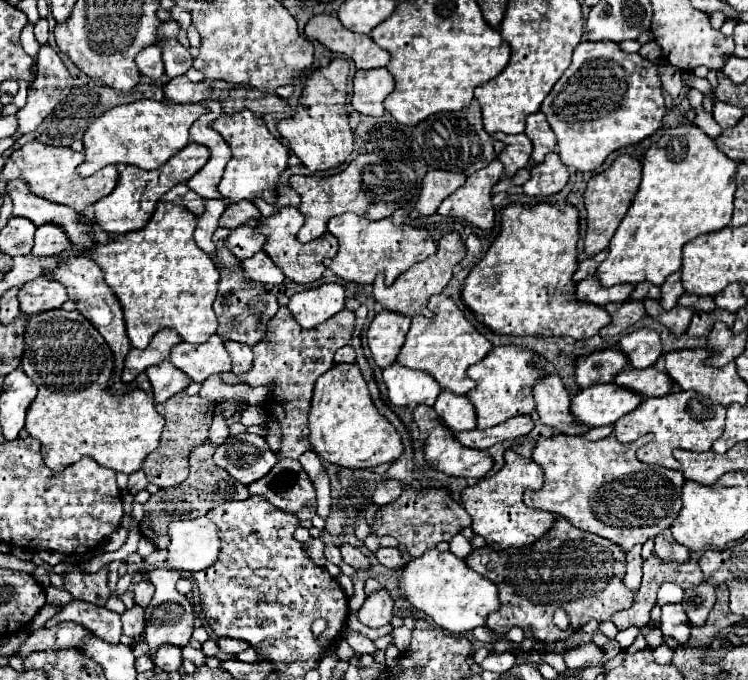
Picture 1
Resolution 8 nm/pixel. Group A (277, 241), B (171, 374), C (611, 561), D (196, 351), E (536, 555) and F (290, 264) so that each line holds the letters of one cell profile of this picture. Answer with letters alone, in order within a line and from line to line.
A F
B
C E
D

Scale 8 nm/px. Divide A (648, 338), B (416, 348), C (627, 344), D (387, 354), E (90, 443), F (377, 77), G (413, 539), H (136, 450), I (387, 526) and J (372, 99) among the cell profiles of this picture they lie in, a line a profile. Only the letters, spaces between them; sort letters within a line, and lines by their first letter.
A C
B
D
E H
F J
G I

